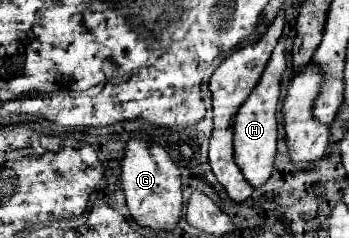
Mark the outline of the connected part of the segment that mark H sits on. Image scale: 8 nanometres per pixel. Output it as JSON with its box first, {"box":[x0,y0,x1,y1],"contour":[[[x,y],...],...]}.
{"box":[234,37,286,187],"contour":[[[284,37],[280,43],[274,47],[272,57],[254,87],[254,91],[248,95],[244,105],[240,107],[236,119],[234,119],[234,161],[240,167],[244,179],[252,187],[260,187],[262,183],[268,181],[274,165],[274,155],[276,155],[276,107],[280,99],[280,77],[286,69],[286,57],[284,57]]]}

